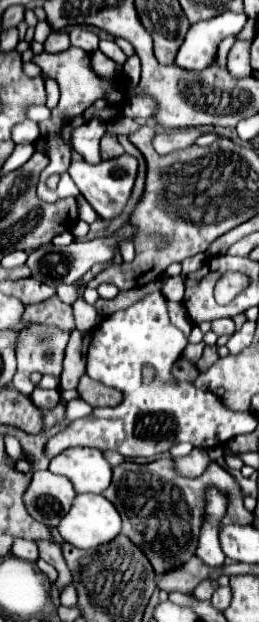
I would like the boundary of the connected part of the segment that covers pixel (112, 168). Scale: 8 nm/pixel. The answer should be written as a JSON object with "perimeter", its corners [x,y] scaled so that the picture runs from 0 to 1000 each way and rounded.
{"perimeter":[[[479,248],[479,251],[432,254],[432,257],[386,260],[378,267],[355,267],[355,264],[324,260],[324,257],[278,260],[270,270],[263,270],[263,280],[270,280],[270,286],[286,289],[286,296],[301,299],[309,312],[317,312],[317,315],[347,325],[347,331],[378,341],[378,347],[402,350],[402,354],[425,354],[432,347],[463,344],[471,334],[479,334],[479,328],[494,325],[494,315],[502,315],[510,299],[517,299],[525,273],[533,273],[525,254]]]}

